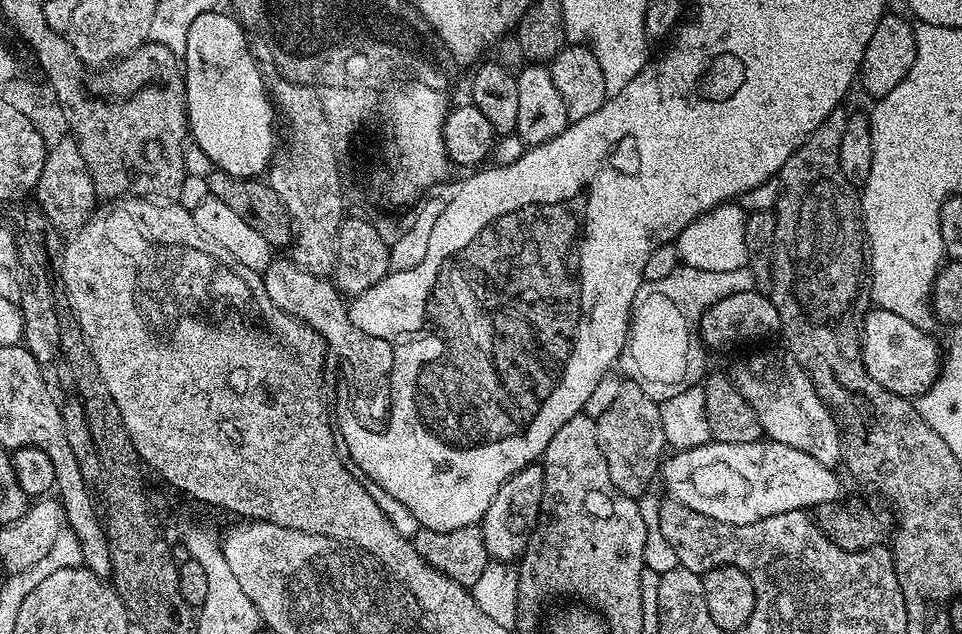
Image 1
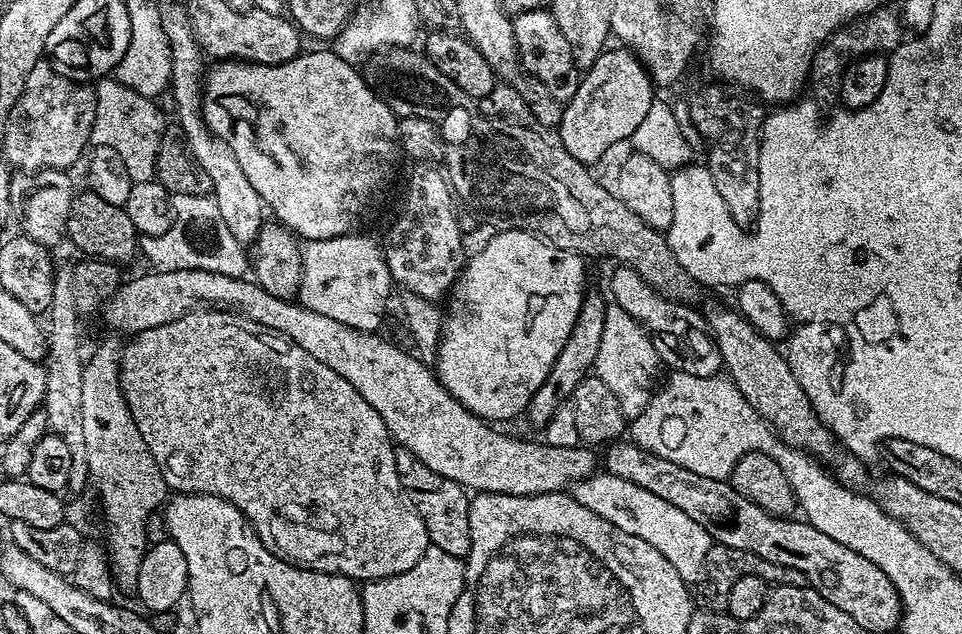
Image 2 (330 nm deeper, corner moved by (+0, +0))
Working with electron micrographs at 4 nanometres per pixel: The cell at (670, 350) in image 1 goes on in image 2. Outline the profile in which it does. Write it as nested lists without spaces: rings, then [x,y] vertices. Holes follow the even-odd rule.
[[[615,302],[609,303],[605,310],[605,326],[594,372],[602,382],[606,382],[606,386],[610,386],[610,394],[614,394],[618,406],[622,406],[624,417],[635,418],[642,414],[642,410],[646,410],[657,387],[656,375],[660,371],[662,371],[660,356],[654,350],[648,331]]]

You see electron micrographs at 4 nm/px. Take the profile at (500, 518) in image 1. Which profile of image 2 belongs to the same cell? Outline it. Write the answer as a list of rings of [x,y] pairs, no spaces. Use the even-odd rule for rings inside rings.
[[[592,290],[585,293],[582,308],[578,312],[578,319],[570,332],[570,337],[566,340],[566,345],[562,348],[562,353],[558,354],[550,374],[546,376],[542,386],[535,391],[534,398],[530,400],[525,409],[525,417],[528,416],[529,422],[536,427],[536,430],[542,430],[548,424],[558,406],[564,404],[571,397],[578,382],[584,380],[591,373],[602,342],[607,305],[607,301],[603,300],[598,293],[592,292]]]

